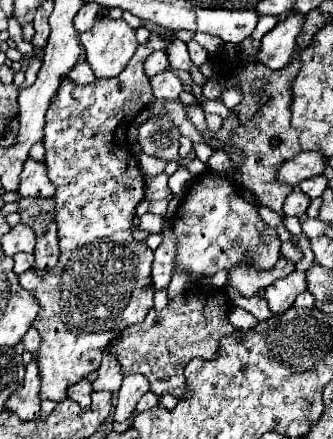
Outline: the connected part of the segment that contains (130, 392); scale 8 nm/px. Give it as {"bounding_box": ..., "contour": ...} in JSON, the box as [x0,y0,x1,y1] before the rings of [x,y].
{"bounding_box":[114,373,150,421],"contour":[[[140,373],[126,375],[124,383],[122,383],[122,389],[118,393],[118,403],[116,403],[114,419],[116,421],[126,421],[130,417],[130,413],[134,411],[136,403],[148,391],[150,391],[150,383],[148,383],[148,379],[144,375],[140,375]]]}

